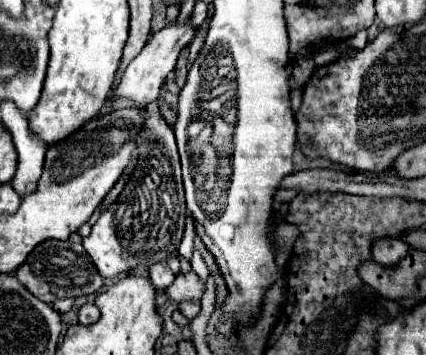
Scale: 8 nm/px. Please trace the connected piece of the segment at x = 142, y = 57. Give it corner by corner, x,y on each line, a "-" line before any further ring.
191,16
187,18
185,24
179,24
179,22
167,24
163,30
159,30
157,34
153,34
153,38
145,44
143,52
137,58
131,60
131,64
127,66
127,70
125,70
125,74
121,78
121,84
111,92
111,96
113,98
117,96
117,100
131,98
131,100
135,100
141,106
147,106
147,104
155,102
157,96
159,96
159,88
165,82
167,74
171,70
175,70
177,58
179,58
181,50
187,48
193,42
195,36
197,36
197,28
191,24

